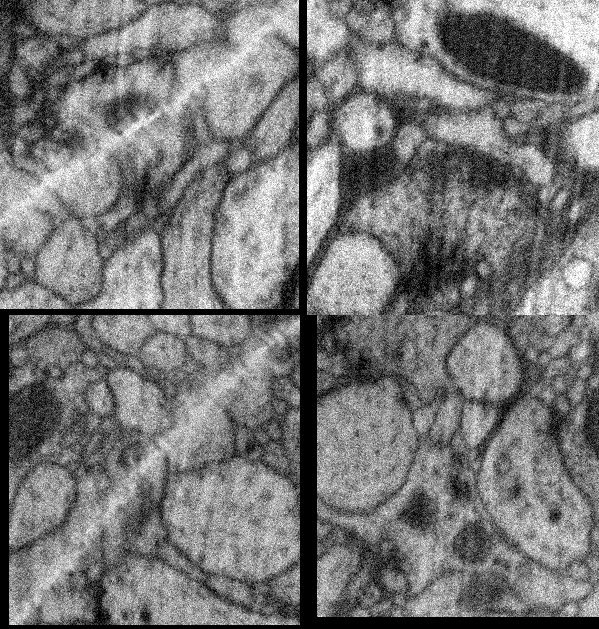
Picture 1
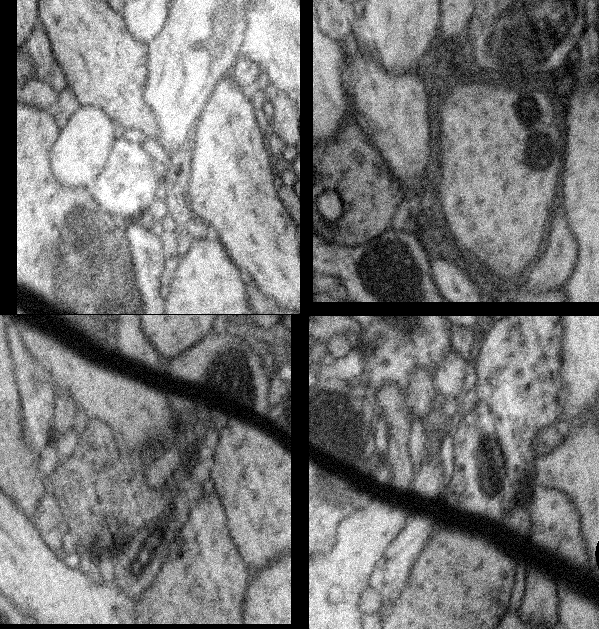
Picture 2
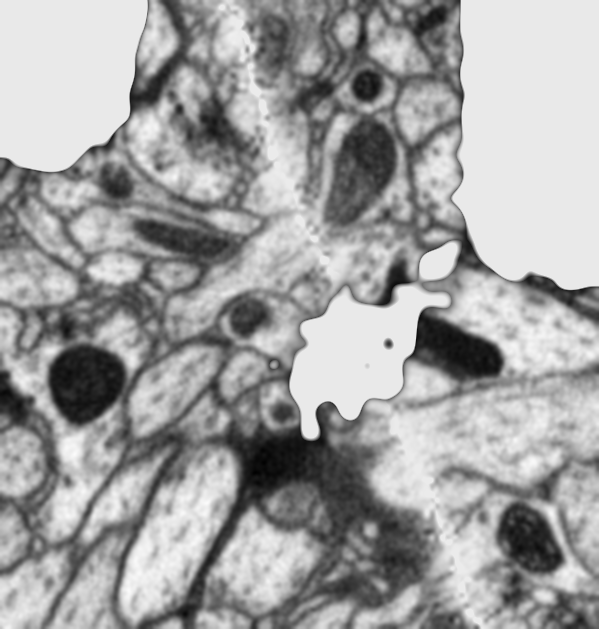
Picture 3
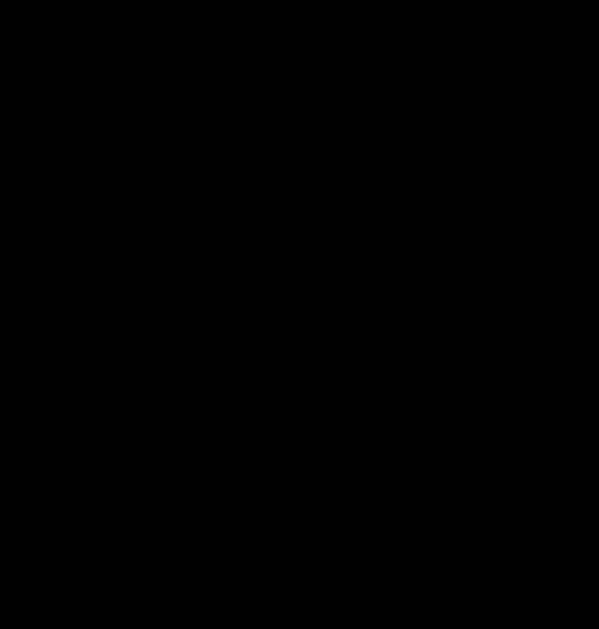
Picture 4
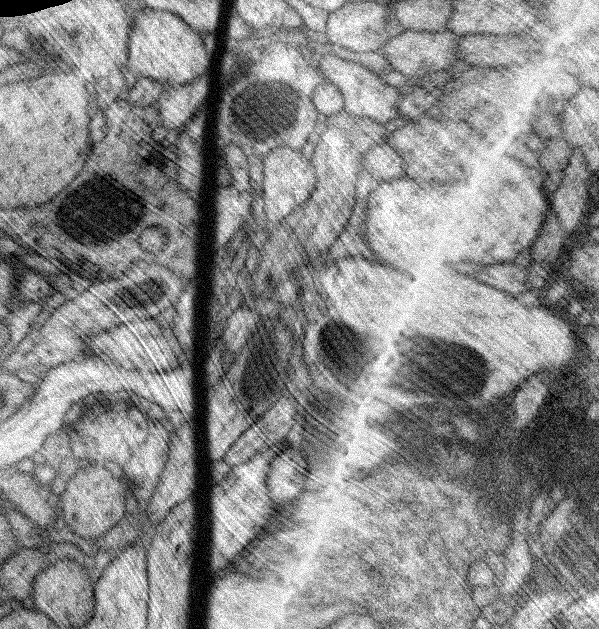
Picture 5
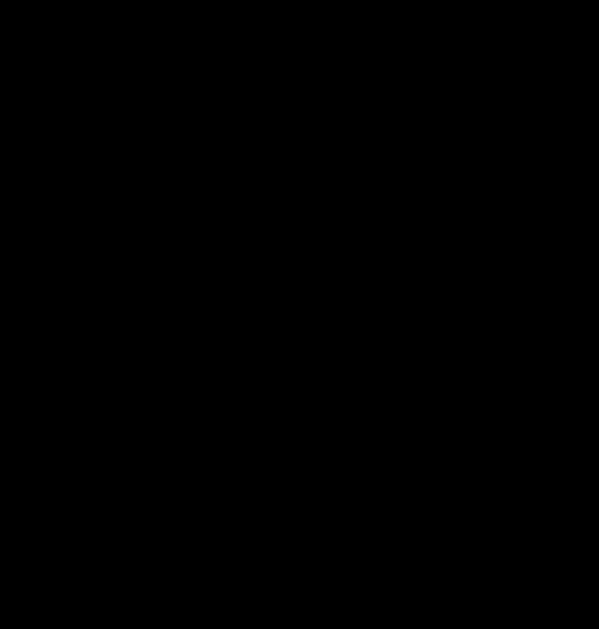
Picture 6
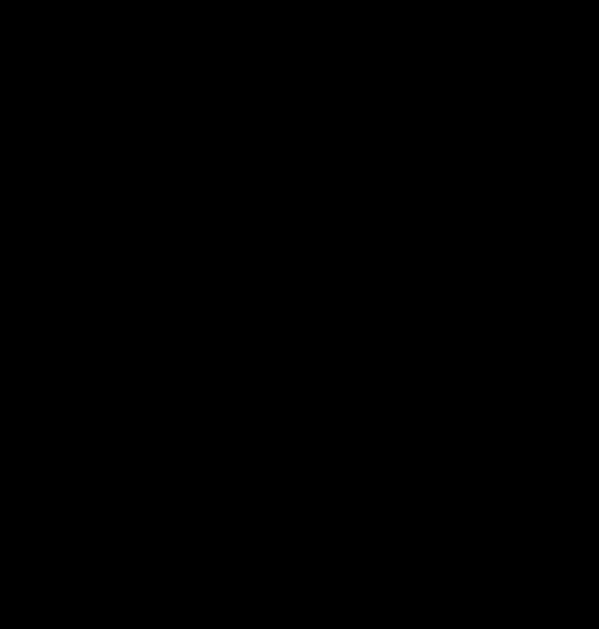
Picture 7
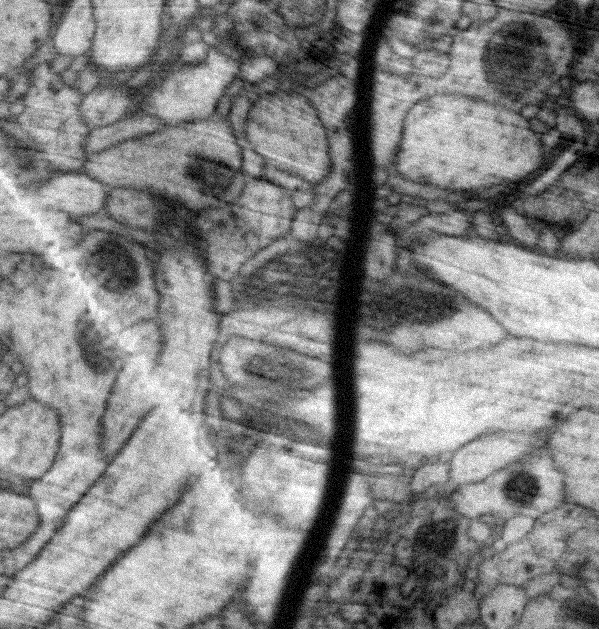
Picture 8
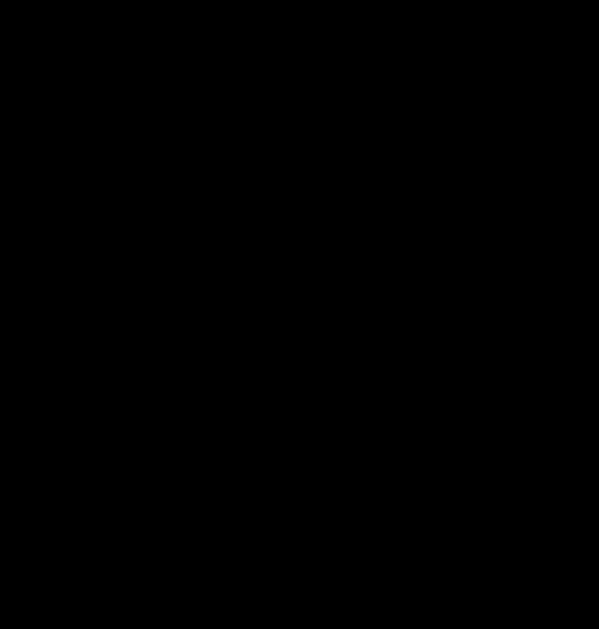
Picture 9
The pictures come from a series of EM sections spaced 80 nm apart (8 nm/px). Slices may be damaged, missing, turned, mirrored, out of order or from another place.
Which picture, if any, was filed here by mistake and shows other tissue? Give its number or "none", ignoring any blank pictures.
2

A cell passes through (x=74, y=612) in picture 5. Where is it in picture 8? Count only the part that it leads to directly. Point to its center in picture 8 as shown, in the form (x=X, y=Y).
(x=7, y=521)

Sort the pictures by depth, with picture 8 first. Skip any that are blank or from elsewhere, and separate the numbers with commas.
8, 3, 1, 5

